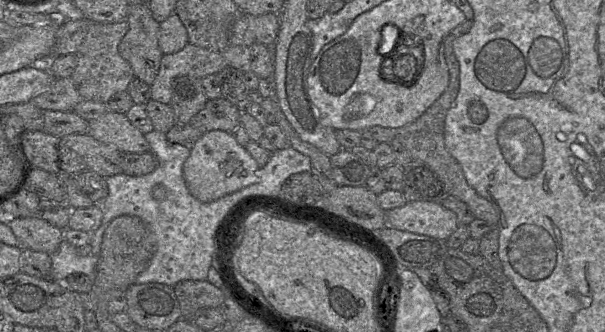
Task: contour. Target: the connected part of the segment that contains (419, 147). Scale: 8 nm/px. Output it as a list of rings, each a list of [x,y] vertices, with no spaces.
[[[466,19],[461,25],[457,26],[444,38],[444,52],[453,56],[456,60],[456,75],[449,75],[449,85],[444,93],[414,122],[397,130],[396,138],[401,142],[405,149],[412,156],[413,160],[420,160],[428,164],[444,183],[447,194],[451,194],[466,203],[475,218],[482,219],[491,227],[498,227],[499,213],[495,206],[480,196],[466,181],[463,170],[455,158],[447,151],[444,138],[445,118],[448,110],[454,104],[459,91],[459,65],[458,60],[453,54],[453,41],[470,31],[473,20]]]

